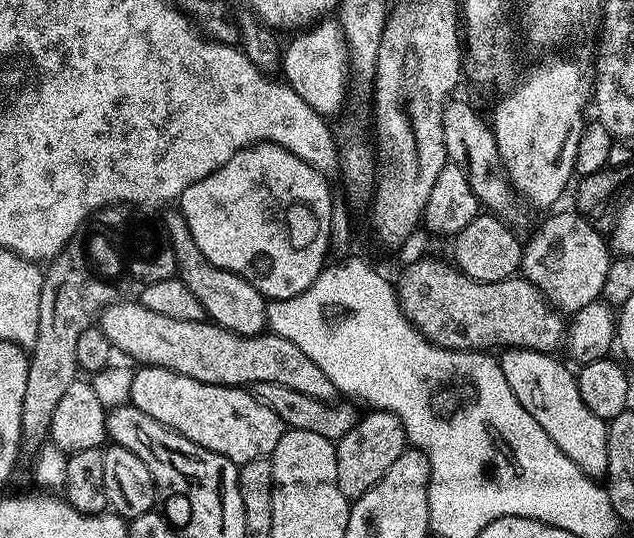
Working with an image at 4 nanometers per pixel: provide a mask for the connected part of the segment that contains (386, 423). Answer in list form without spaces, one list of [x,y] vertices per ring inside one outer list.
[[[372,410],[361,422],[357,421],[336,442],[336,459],[338,460],[338,486],[350,499],[355,500],[378,484],[386,472],[390,472],[390,464],[402,456],[409,445],[408,433],[404,430],[404,422],[391,410]]]

